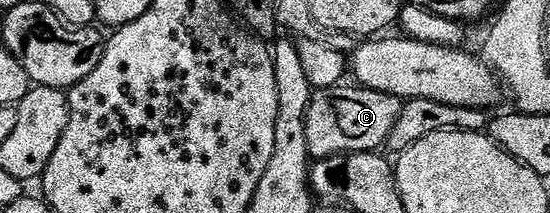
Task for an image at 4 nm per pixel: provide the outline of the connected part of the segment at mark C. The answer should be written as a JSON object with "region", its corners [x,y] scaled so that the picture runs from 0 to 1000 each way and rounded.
{"region":[[[656,404],[629,408],[565,427],[564,493],[556,521],[556,629],[560,704],[571,751],[693,700],[693,676],[696,690],[709,653],[713,592],[720,592],[720,554],[727,554],[733,474],[724,455]]]}

